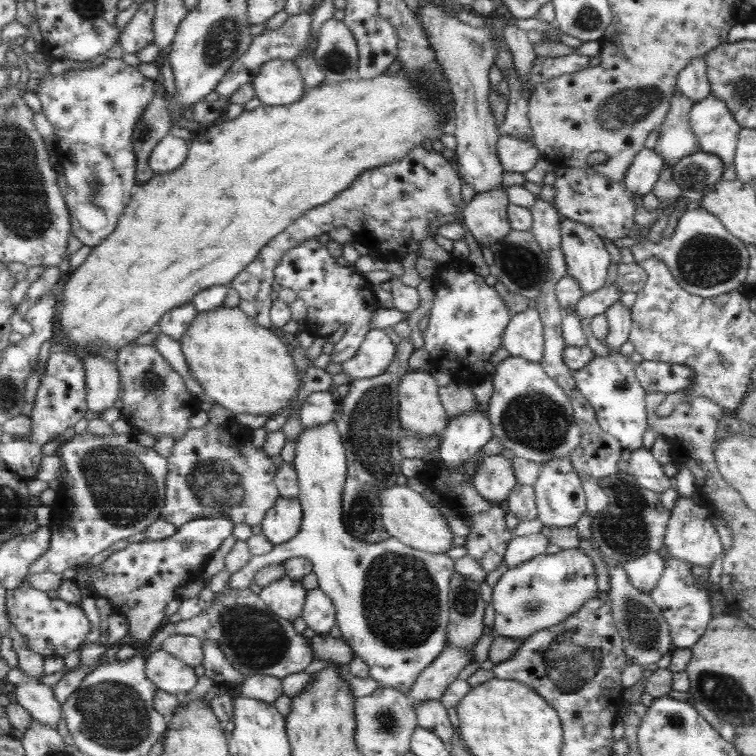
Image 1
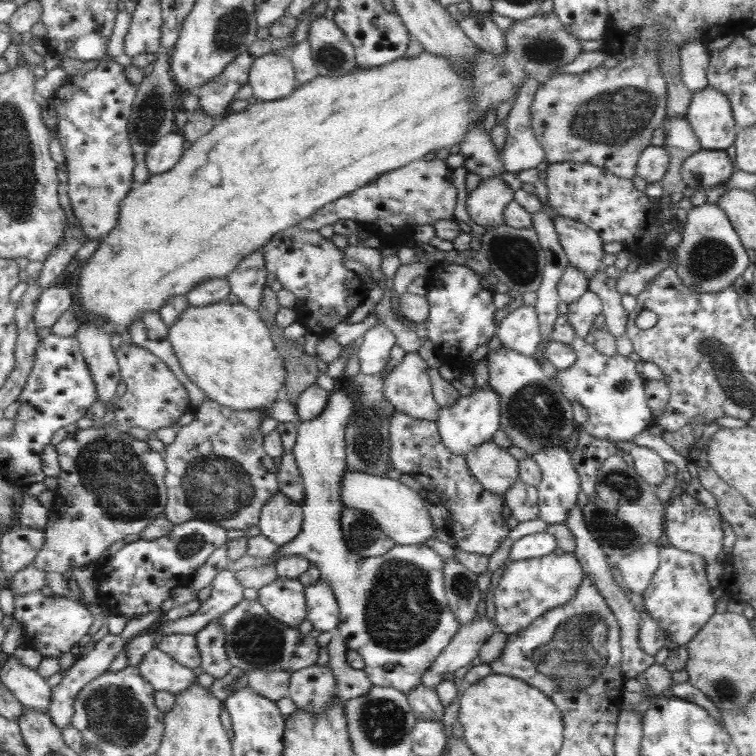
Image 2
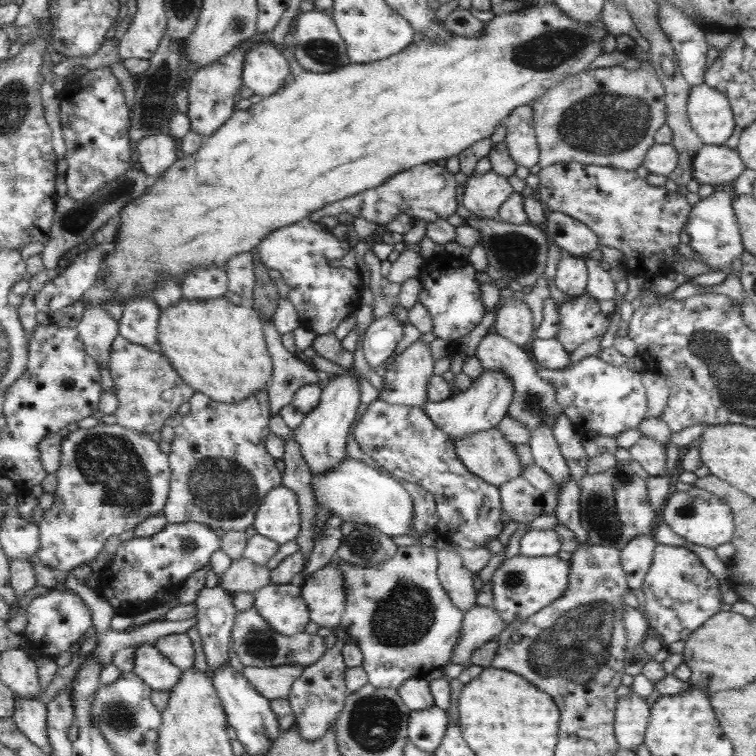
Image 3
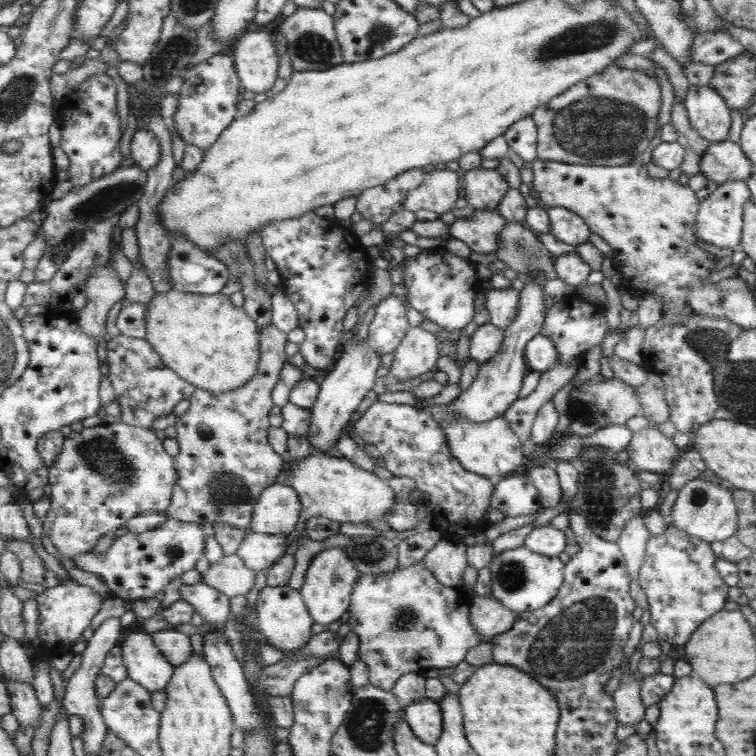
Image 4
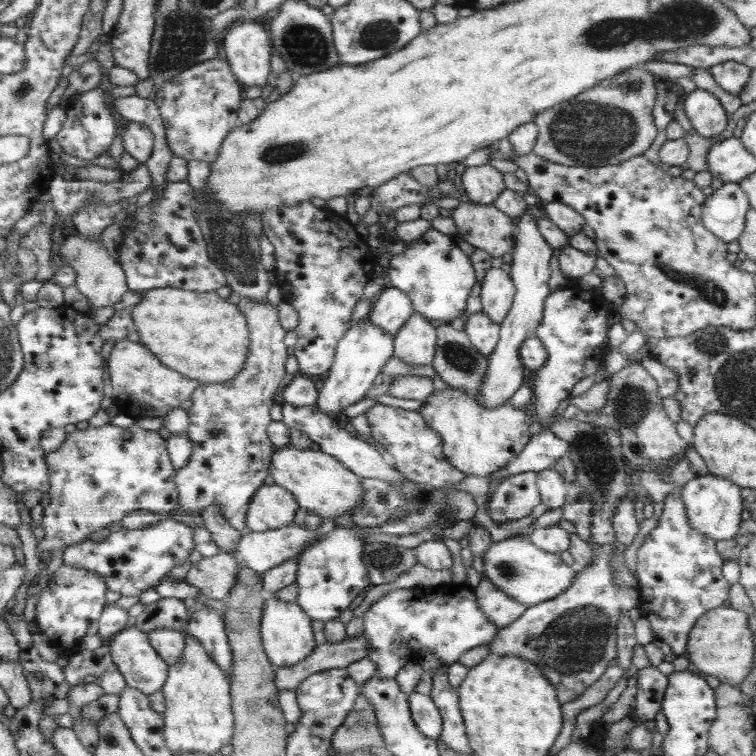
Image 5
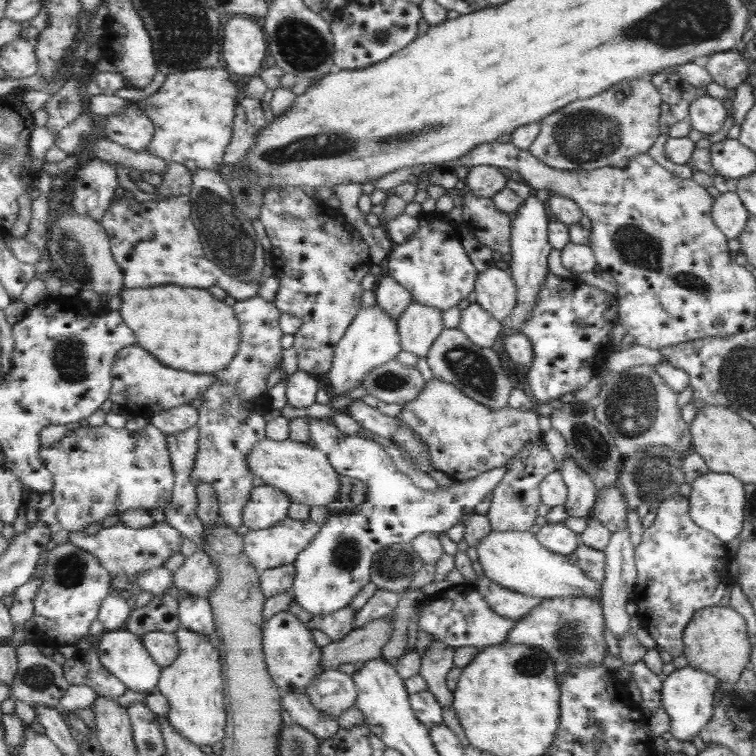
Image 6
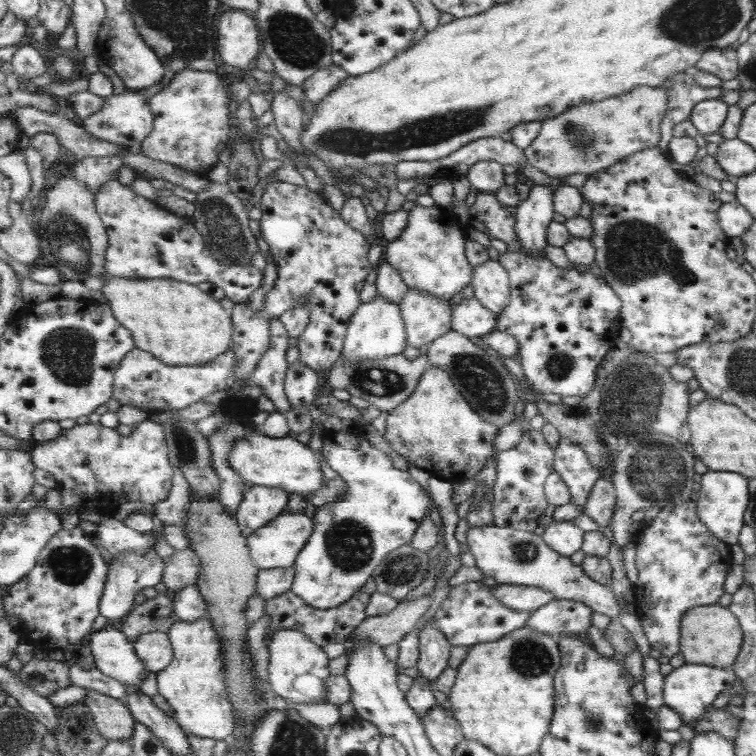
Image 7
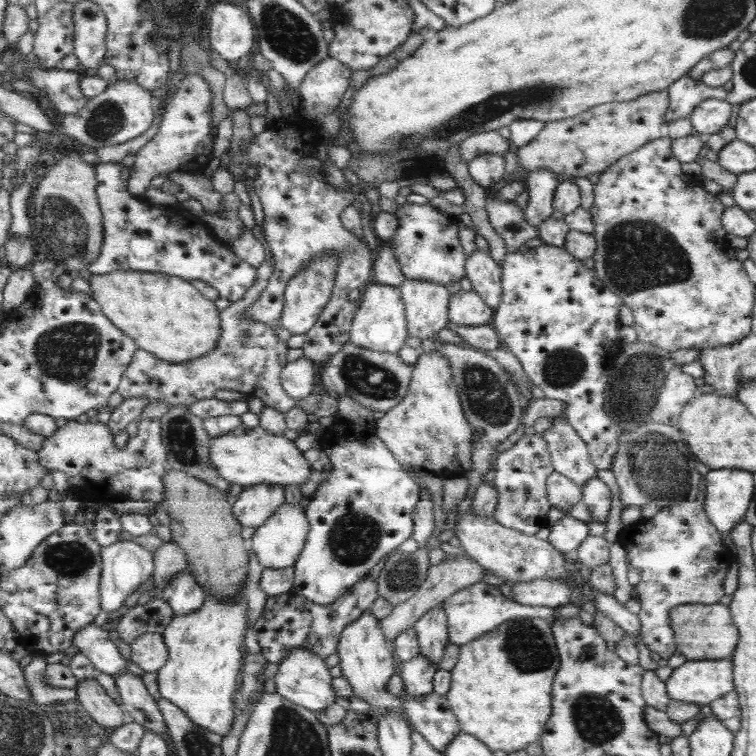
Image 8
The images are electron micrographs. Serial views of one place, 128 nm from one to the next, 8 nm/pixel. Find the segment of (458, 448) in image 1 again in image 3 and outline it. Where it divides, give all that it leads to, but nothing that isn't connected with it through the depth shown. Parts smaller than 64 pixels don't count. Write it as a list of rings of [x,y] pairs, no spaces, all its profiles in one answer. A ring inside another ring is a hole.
[[[483,370],[481,376],[473,379],[465,390],[459,391],[451,398],[429,402],[424,412],[443,432],[449,434],[452,441],[461,440],[474,432],[488,431],[507,415],[508,405],[514,394],[513,384],[509,376],[501,370]]]

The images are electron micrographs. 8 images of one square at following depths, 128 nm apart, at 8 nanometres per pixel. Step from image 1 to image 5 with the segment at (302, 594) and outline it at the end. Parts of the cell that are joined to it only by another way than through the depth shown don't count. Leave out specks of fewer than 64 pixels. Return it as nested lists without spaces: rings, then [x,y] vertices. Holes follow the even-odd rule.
[[[275,593],[266,594],[266,607],[262,617],[262,640],[264,650],[277,668],[296,666],[308,659],[314,651],[315,636],[313,636],[313,619],[297,601],[287,602],[279,599]]]

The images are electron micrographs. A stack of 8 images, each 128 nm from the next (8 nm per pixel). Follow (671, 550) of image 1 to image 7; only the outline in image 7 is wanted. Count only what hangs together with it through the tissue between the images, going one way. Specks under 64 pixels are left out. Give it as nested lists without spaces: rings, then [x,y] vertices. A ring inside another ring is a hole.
[[[707,470],[700,476],[695,516],[727,547],[737,543],[737,534],[743,525],[742,516],[748,503],[747,480],[737,472]]]

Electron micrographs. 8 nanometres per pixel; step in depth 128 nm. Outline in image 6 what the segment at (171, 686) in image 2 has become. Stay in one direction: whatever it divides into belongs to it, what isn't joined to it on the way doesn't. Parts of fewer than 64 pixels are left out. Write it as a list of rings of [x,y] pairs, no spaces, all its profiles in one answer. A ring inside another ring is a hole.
[[[125,628],[120,631],[105,630],[101,634],[98,650],[101,663],[103,663],[109,672],[115,674],[128,689],[147,694],[157,691],[163,667],[157,664],[157,661],[148,652],[142,636],[129,632]]]

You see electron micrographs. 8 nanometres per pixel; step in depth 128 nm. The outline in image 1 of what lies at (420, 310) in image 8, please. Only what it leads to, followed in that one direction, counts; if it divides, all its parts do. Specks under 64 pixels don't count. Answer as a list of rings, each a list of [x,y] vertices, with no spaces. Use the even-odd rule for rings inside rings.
[[[409,370],[399,384],[400,419],[407,432],[433,438],[449,424],[441,404],[440,386],[430,372]]]

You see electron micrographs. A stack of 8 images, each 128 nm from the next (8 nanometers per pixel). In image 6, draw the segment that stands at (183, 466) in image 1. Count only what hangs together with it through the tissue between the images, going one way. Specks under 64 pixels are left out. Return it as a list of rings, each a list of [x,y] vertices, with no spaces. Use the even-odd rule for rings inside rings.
[[[257,295],[236,301],[233,308],[241,321],[241,344],[229,368],[219,373],[216,386],[211,386],[202,396],[203,402],[198,409],[199,422],[196,424],[201,435],[191,482],[196,487],[207,482],[215,488],[222,520],[236,529],[244,525],[245,506],[256,487],[253,484],[255,472],[249,467],[249,454],[261,440],[268,438],[265,414],[272,408],[267,378],[279,369],[286,349],[281,346],[281,338],[285,336],[280,327],[283,312],[275,301],[267,302]]]

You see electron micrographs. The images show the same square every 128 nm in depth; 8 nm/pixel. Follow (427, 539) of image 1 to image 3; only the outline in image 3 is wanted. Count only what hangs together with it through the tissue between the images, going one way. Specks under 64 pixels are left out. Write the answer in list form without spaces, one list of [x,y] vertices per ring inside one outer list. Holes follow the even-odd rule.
[[[345,458],[331,472],[313,475],[313,493],[317,505],[331,509],[333,516],[341,516],[344,521],[371,525],[391,536],[405,536],[413,532],[415,505],[405,485],[397,478],[389,477],[386,472],[374,470],[357,459]]]

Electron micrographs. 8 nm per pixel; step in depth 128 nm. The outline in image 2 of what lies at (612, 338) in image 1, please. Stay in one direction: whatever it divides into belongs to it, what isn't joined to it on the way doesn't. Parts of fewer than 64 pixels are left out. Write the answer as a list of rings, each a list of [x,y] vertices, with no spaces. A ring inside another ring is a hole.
[[[600,270],[587,281],[587,290],[597,294],[601,299],[600,313],[605,318],[607,332],[613,338],[624,336],[628,314],[623,305],[621,305],[620,294],[615,288],[615,280],[608,278]]]

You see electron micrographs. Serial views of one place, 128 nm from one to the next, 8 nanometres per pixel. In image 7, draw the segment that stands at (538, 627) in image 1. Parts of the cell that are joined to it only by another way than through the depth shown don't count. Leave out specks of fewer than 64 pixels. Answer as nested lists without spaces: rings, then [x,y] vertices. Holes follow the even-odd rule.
[[[481,526],[466,530],[466,544],[472,555],[474,566],[500,585],[533,586],[549,592],[553,599],[576,600],[591,608],[592,612],[603,614],[611,621],[619,619],[619,608],[615,597],[607,586],[591,580],[580,566],[571,563],[569,557],[557,554],[549,548],[540,536],[532,532],[509,527]]]

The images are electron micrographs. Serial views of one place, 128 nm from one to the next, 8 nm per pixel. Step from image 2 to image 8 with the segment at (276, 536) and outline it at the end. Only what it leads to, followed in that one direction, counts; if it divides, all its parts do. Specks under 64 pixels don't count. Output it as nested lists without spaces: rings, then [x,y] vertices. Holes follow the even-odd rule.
[[[255,484],[243,488],[233,505],[233,514],[244,526],[258,529],[285,504],[285,487]]]

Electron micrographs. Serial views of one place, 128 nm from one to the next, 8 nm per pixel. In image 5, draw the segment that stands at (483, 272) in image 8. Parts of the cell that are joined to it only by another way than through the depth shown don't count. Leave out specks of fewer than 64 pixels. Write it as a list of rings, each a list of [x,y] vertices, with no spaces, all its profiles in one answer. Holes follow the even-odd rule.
[[[489,268],[479,286],[481,311],[491,322],[499,324],[512,306],[516,287],[508,274],[500,268]]]

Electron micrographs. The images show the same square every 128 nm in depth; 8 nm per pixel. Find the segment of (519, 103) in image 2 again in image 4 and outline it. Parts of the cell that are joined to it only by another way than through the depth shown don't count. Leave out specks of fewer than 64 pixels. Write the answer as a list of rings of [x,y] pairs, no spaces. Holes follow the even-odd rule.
[[[530,115],[517,120],[503,136],[509,150],[515,153],[523,163],[531,163],[538,158],[536,156],[536,129]]]

